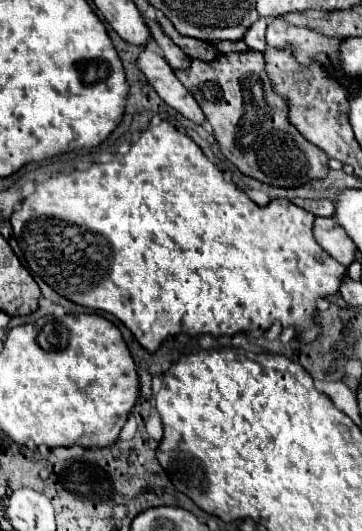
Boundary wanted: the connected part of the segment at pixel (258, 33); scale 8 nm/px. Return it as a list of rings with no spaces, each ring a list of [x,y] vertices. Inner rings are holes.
[[[260,17],[260,19],[258,19],[258,21],[248,29],[248,35],[244,37],[244,43],[248,43],[250,49],[258,49],[260,53],[266,51],[266,41],[264,41],[266,25],[268,25],[268,19]]]

